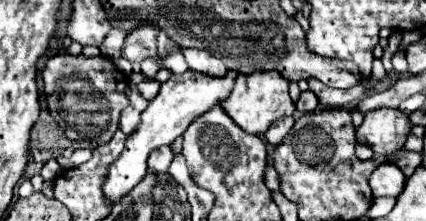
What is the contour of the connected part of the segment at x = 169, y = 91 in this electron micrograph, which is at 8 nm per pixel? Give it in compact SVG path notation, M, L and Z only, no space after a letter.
M185 71L181 75L171 75L169 81L161 85L161 91L153 101L149 101L149 107L141 115L141 125L133 135L127 137L125 149L121 155L111 163L109 173L107 173L107 183L105 183L105 193L111 203L115 203L119 197L127 195L147 173L147 157L153 149L171 145L197 117L219 105L233 89L237 71L227 71L223 77L209 77L199 71Z

